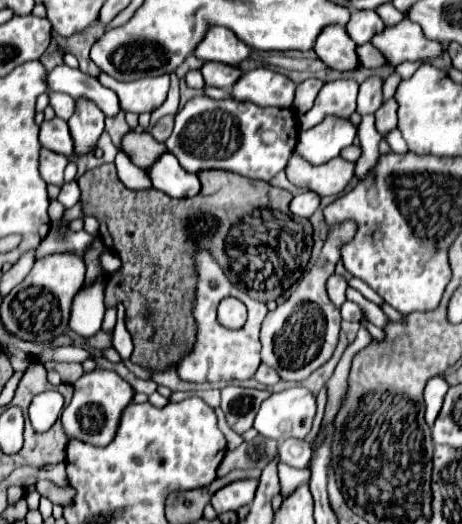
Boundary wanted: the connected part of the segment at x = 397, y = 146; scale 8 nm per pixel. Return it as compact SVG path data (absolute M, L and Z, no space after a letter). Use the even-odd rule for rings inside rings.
M393 130L385 140L389 142L389 146L391 146L391 150L393 150L393 152L397 152L397 154L407 154L407 152L409 152L407 144L403 142L403 138L399 136L399 132L397 132L397 130Z

